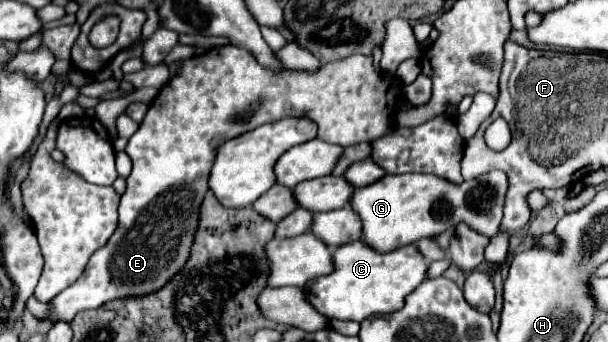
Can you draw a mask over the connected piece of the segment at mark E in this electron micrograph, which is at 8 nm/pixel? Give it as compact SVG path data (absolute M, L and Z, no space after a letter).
M233 45L213 47L201 55L179 63L179 71L161 87L151 101L139 131L129 139L125 153L133 161L133 171L127 177L127 191L121 195L119 225L111 239L97 249L83 275L53 299L51 319L71 321L81 309L95 309L111 299L139 297L163 287L187 261L193 233L197 229L197 213L203 195L207 193L207 177L213 163L213 153L223 139L237 137L259 125L285 117L309 117L319 125L319 139L341 147L373 141L391 129L391 115L401 97L399 81L389 75L379 75L373 69L373 57L351 55L333 63L325 63L317 73L285 69L281 73L263 69L255 57Z

